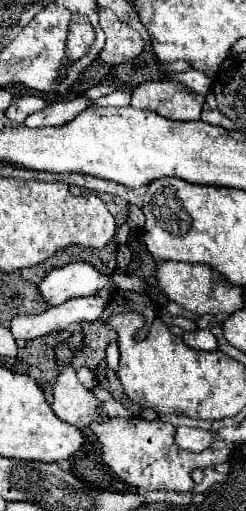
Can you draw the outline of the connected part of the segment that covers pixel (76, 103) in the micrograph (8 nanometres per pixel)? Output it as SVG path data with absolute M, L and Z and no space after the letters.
M74 97L72 101L58 101L52 103L48 107L44 107L42 111L36 111L32 115L28 115L28 119L24 121L26 127L46 127L46 125L66 125L68 121L72 121L76 115L80 115L84 109L88 109L94 101L88 97Z

